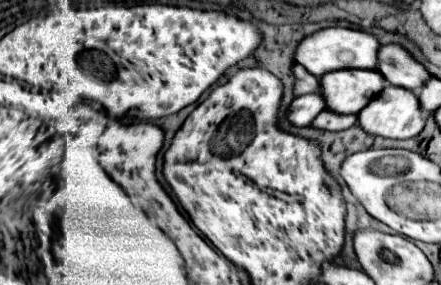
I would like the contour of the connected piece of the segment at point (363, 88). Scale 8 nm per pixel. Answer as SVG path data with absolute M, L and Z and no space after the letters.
M336 70L320 78L320 92L328 110L356 114L382 92L384 82L376 70Z

